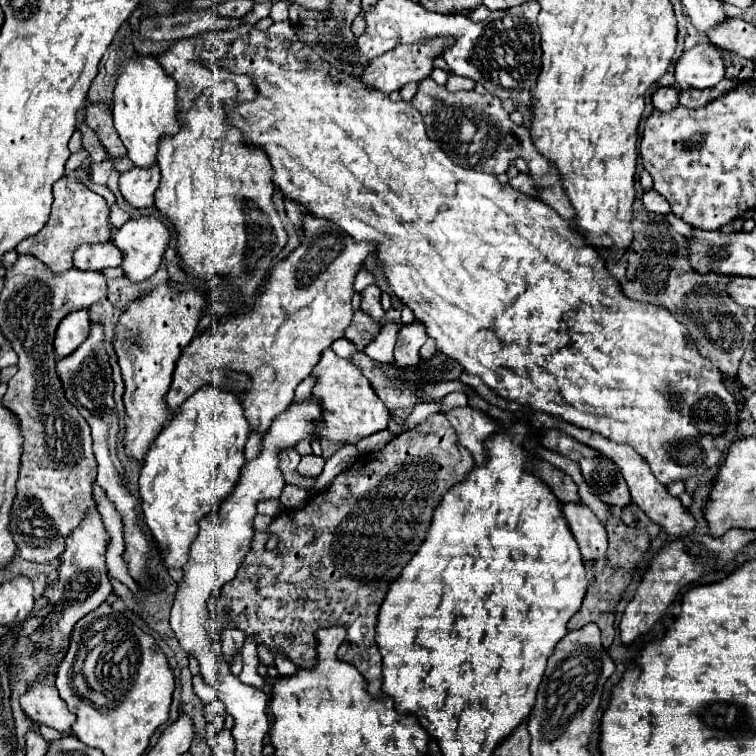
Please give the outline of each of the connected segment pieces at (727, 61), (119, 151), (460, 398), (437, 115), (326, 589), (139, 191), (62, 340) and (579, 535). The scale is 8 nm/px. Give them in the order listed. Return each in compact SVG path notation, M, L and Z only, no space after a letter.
M723 48L723 64L725 64L725 78L741 78L749 80L753 76L751 60L743 60L743 56Z
M93 102L85 108L85 124L97 132L101 144L107 148L109 158L115 156L123 156L125 148L123 142L119 140L119 134L113 128L113 116L111 116L111 108L103 102Z
M453 392L453 394L447 394L445 396L445 400L443 400L443 412L445 410L449 410L449 408L455 408L455 406L467 406L467 402L469 402L469 398L465 396L465 394L461 394L461 392Z
M425 78L419 84L415 98L411 100L413 108L421 112L425 120L427 134L437 140L437 144L455 160L455 164L485 172L491 176L501 176L509 164L517 158L525 158L529 172L535 180L547 178L547 172L555 166L551 160L543 158L531 142L531 134L525 126L515 126L509 120L509 114L503 110L501 100L491 94L471 92L447 92L445 86L437 86L431 78Z
M437 412L437 414L431 414L423 424L419 424L417 428L413 430L407 430L403 432L401 436L397 436L391 444L387 444L381 452L377 454L363 454L351 468L347 468L345 472L341 472L333 482L331 486L323 492L317 492L315 496L309 498L309 502L299 508L299 510L285 510L281 512L269 526L269 532L277 536L277 546L273 550L267 550L265 544L269 540L267 534L261 534L261 532L255 532L255 538L251 542L251 550L249 554L243 558L243 564L239 566L239 572L237 572L235 578L223 586L221 590L221 604L223 604L223 610L229 612L229 618L231 622L235 624L235 628L241 628L245 634L255 634L255 640L259 644L265 644L271 652L275 650L281 650L285 652L295 664L297 668L313 668L313 662L315 662L315 632L319 628L327 628L331 624L343 624L347 626L347 646L349 650L345 650L347 658L343 658L345 662L353 664L369 682L369 692L371 696L381 696L381 682L383 682L383 674L381 674L381 654L379 654L379 646L375 642L375 626L377 626L377 614L379 614L379 608L381 608L381 602L389 590L389 584L393 584L401 570L405 568L405 564L411 560L411 556L419 550L421 542L425 540L427 536L427 530L429 530L429 524L431 524L431 516L433 516L433 510L437 508L443 492L447 492L447 488L451 488L455 482L463 480L463 476L475 466L473 462L473 456L467 448L463 448L457 440L457 434L455 434L455 428L447 422L447 418Z
M155 162L149 168L131 168L121 174L119 188L129 204L135 208L147 208L155 200L155 190L159 186L159 164Z
M87 308L65 316L65 320L57 328L57 336L55 336L55 350L57 352L55 354L59 358L71 354L89 336L89 330L91 330L91 318L89 318Z
M565 504L563 514L579 542L583 558L603 558L607 552L607 532L605 526L597 520L597 516L585 504Z

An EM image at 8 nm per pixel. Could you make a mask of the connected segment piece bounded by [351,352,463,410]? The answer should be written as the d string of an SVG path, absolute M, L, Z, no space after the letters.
M355 352L351 356L353 364L357 368L361 368L363 376L371 382L373 390L377 392L377 396L383 400L383 404L389 408L389 410L395 410L395 408L413 408L421 396L419 394L419 388L423 388L425 384L437 384L437 382L445 382L445 380L459 380L461 374L463 374L463 366L449 358L447 354L443 352L435 352L429 360L421 360L417 366L407 366L407 368L401 368L397 366L395 362L391 364L381 364L381 362L375 362L371 360L369 356L365 356L363 352Z

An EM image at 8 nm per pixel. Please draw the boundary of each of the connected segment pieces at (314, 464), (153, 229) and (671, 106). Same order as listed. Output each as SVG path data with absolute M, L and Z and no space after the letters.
M309 454L309 456L301 458L301 462L297 466L297 472L303 474L303 476L319 476L323 472L323 466L325 466L325 458L323 456Z
M137 216L127 220L119 230L113 232L113 242L123 250L125 258L121 268L125 270L125 274L133 280L133 282L141 282L149 276L153 276L165 256L167 244L171 240L171 226L155 216Z
M667 86L667 88L661 88L659 92L653 94L653 104L657 110L661 112L671 112L679 106L679 88L673 88L673 86Z

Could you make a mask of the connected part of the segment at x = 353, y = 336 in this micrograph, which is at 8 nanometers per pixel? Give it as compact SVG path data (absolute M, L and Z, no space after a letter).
M355 310L353 320L345 330L345 338L349 338L357 346L357 350L363 350L363 346L369 344L377 334L379 324L373 324L373 320L363 310Z

